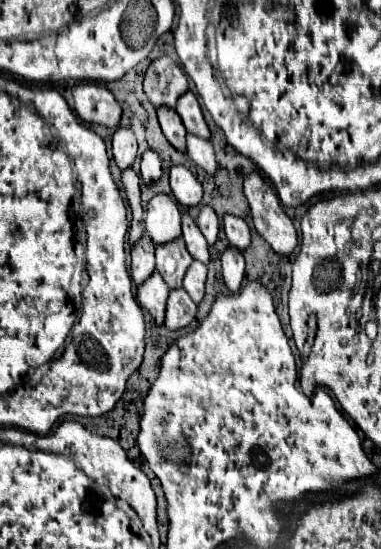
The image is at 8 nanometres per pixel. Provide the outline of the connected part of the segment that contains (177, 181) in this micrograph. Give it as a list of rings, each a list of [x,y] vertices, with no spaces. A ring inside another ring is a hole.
[[[176,165],[176,167],[170,169],[170,187],[172,187],[176,201],[182,207],[196,207],[202,199],[202,185],[182,165]]]

